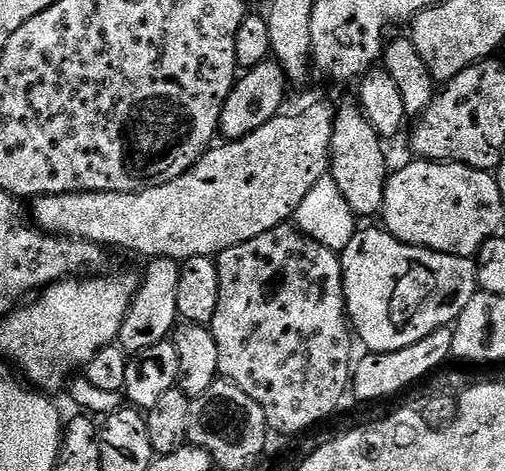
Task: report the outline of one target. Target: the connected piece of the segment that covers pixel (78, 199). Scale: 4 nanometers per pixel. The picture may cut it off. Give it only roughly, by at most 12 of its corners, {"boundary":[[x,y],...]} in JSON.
{"boundary":[[320,101],[137,193],[31,202],[39,232],[215,258],[329,176]]}

